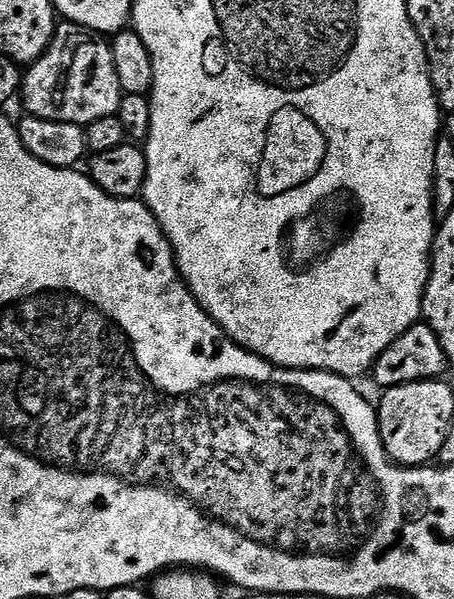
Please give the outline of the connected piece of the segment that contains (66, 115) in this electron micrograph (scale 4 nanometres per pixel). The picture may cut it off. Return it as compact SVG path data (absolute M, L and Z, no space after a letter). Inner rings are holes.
M64 21L57 26L46 53L42 53L42 57L38 57L38 61L31 63L23 72L19 98L24 99L23 110L27 114L42 117L46 121L66 121L87 128L92 122L119 116L120 102L124 95L118 70L115 69L111 42L105 36L87 31L82 25Z

